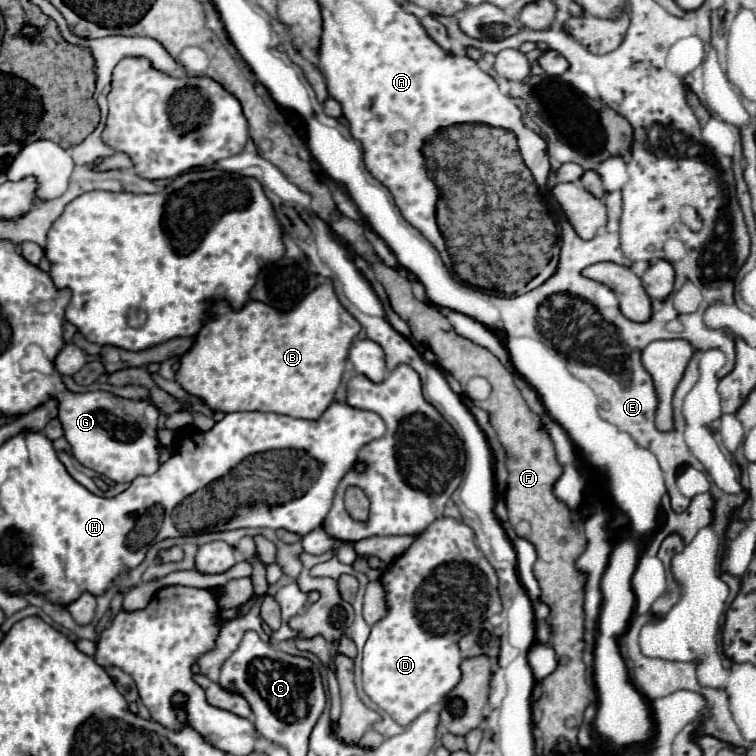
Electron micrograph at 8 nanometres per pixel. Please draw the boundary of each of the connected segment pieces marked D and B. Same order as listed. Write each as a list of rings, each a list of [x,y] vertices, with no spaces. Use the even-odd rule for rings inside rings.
[[[436,519],[414,543],[396,557],[380,575],[386,591],[388,615],[382,617],[370,631],[362,649],[362,683],[366,695],[384,709],[396,723],[408,721],[408,711],[428,711],[460,681],[460,649],[458,639],[484,621],[484,615],[502,611],[498,597],[498,577],[482,551],[476,547],[474,533],[462,521]]]
[[[330,279],[310,291],[290,311],[278,311],[272,305],[252,299],[242,309],[234,309],[226,299],[218,299],[208,307],[208,319],[200,327],[194,345],[180,357],[176,381],[186,393],[202,399],[212,413],[272,411],[296,419],[318,419],[334,401],[348,349],[360,329],[360,323],[336,299]]]

